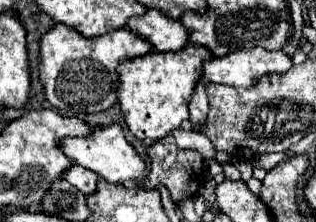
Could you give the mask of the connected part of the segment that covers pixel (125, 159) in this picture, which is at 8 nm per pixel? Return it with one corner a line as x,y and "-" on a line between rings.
103,125
97,127
93,133
85,135
85,137
63,137
59,141
61,151
71,157
71,161
95,171
97,175
101,175
103,179
111,181
111,183
123,183
123,185
131,185
139,179
145,177
147,167
145,161
135,153
135,149
129,145
129,141
125,139
125,133
119,125

